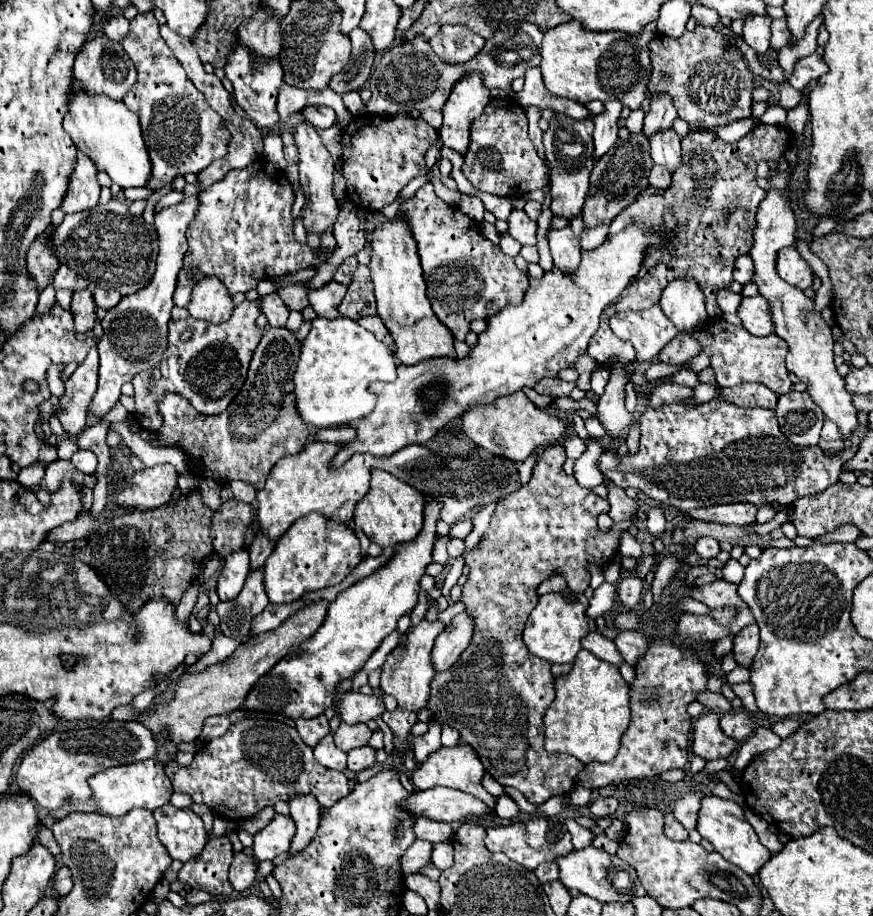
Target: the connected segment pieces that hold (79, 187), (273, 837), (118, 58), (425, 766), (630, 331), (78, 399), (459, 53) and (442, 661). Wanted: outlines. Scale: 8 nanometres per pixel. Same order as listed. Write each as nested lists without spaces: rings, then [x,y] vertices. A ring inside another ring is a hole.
[[[77,151],[77,165],[69,175],[67,193],[59,209],[65,213],[93,209],[93,205],[99,203],[99,189],[101,189],[95,175],[97,175],[97,167],[93,165],[93,161],[85,157],[85,153]]]
[[[275,815],[275,819],[253,835],[253,853],[259,861],[273,861],[277,855],[289,851],[295,823],[291,817]]]
[[[105,35],[95,37],[83,45],[83,49],[79,51],[79,55],[75,59],[73,77],[87,93],[95,93],[95,95],[103,93],[115,101],[121,101],[125,97],[125,93],[137,83],[135,65],[129,59],[129,55],[123,51],[121,43],[115,43],[115,41],[107,39]]]
[[[459,741],[459,745],[455,745],[455,747],[441,747],[437,753],[431,753],[419,765],[419,769],[413,773],[413,785],[417,789],[431,789],[431,787],[437,787],[437,785],[451,787],[451,789],[461,789],[465,793],[471,793],[471,795],[479,797],[489,807],[495,807],[495,797],[491,793],[487,793],[481,785],[483,775],[485,775],[485,767],[479,761],[477,751],[473,747],[469,747],[465,741]]]
[[[659,303],[649,311],[621,311],[611,317],[611,329],[619,339],[631,341],[637,363],[651,363],[677,335],[677,327],[661,313]]]
[[[93,347],[87,359],[67,379],[65,395],[59,401],[61,407],[57,411],[57,419],[61,421],[65,433],[71,437],[77,437],[87,423],[87,407],[97,389],[97,369],[99,353]]]
[[[443,25],[441,31],[433,39],[429,39],[429,43],[435,55],[441,57],[441,61],[451,65],[463,65],[481,51],[485,39],[481,39],[465,25]]]
[[[465,611],[455,615],[451,625],[443,629],[435,639],[435,647],[431,651],[431,663],[435,673],[441,673],[441,669],[449,669],[449,665],[457,661],[457,657],[469,647],[471,633],[473,633],[471,617]]]

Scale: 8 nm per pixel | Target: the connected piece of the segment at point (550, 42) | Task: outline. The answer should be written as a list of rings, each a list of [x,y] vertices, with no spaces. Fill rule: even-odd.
[[[569,21],[545,31],[541,45],[541,73],[545,87],[561,97],[577,103],[593,99],[609,101],[621,99],[629,109],[639,109],[647,95],[647,81],[651,75],[649,41],[657,35],[657,23],[647,25],[639,35],[631,37],[621,31],[597,33],[585,31],[579,21]]]

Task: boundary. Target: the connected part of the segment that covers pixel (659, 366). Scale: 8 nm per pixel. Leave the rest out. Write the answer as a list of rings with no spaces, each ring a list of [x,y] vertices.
[[[656,362],[649,366],[645,376],[649,381],[654,381],[664,377],[670,377],[683,369],[687,369],[685,364],[670,365],[662,362]]]

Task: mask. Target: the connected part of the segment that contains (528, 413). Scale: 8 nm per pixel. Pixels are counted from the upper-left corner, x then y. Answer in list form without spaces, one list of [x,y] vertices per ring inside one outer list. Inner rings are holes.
[[[523,391],[499,397],[495,403],[469,409],[463,415],[463,431],[475,445],[487,449],[491,455],[505,457],[513,463],[525,461],[533,451],[545,449],[555,443],[563,443],[569,435],[567,429],[569,429],[567,421],[535,407]]]

